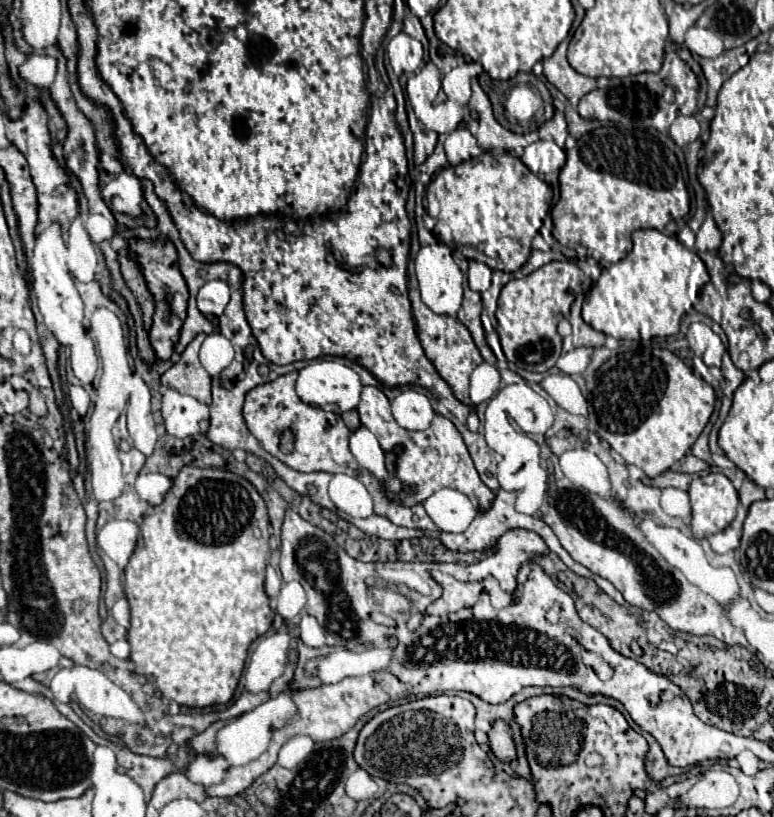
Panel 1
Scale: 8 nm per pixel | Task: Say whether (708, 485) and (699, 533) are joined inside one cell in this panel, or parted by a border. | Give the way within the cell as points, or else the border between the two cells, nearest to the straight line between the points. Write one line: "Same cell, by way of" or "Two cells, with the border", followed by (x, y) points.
Same cell, by way of (707, 509)

